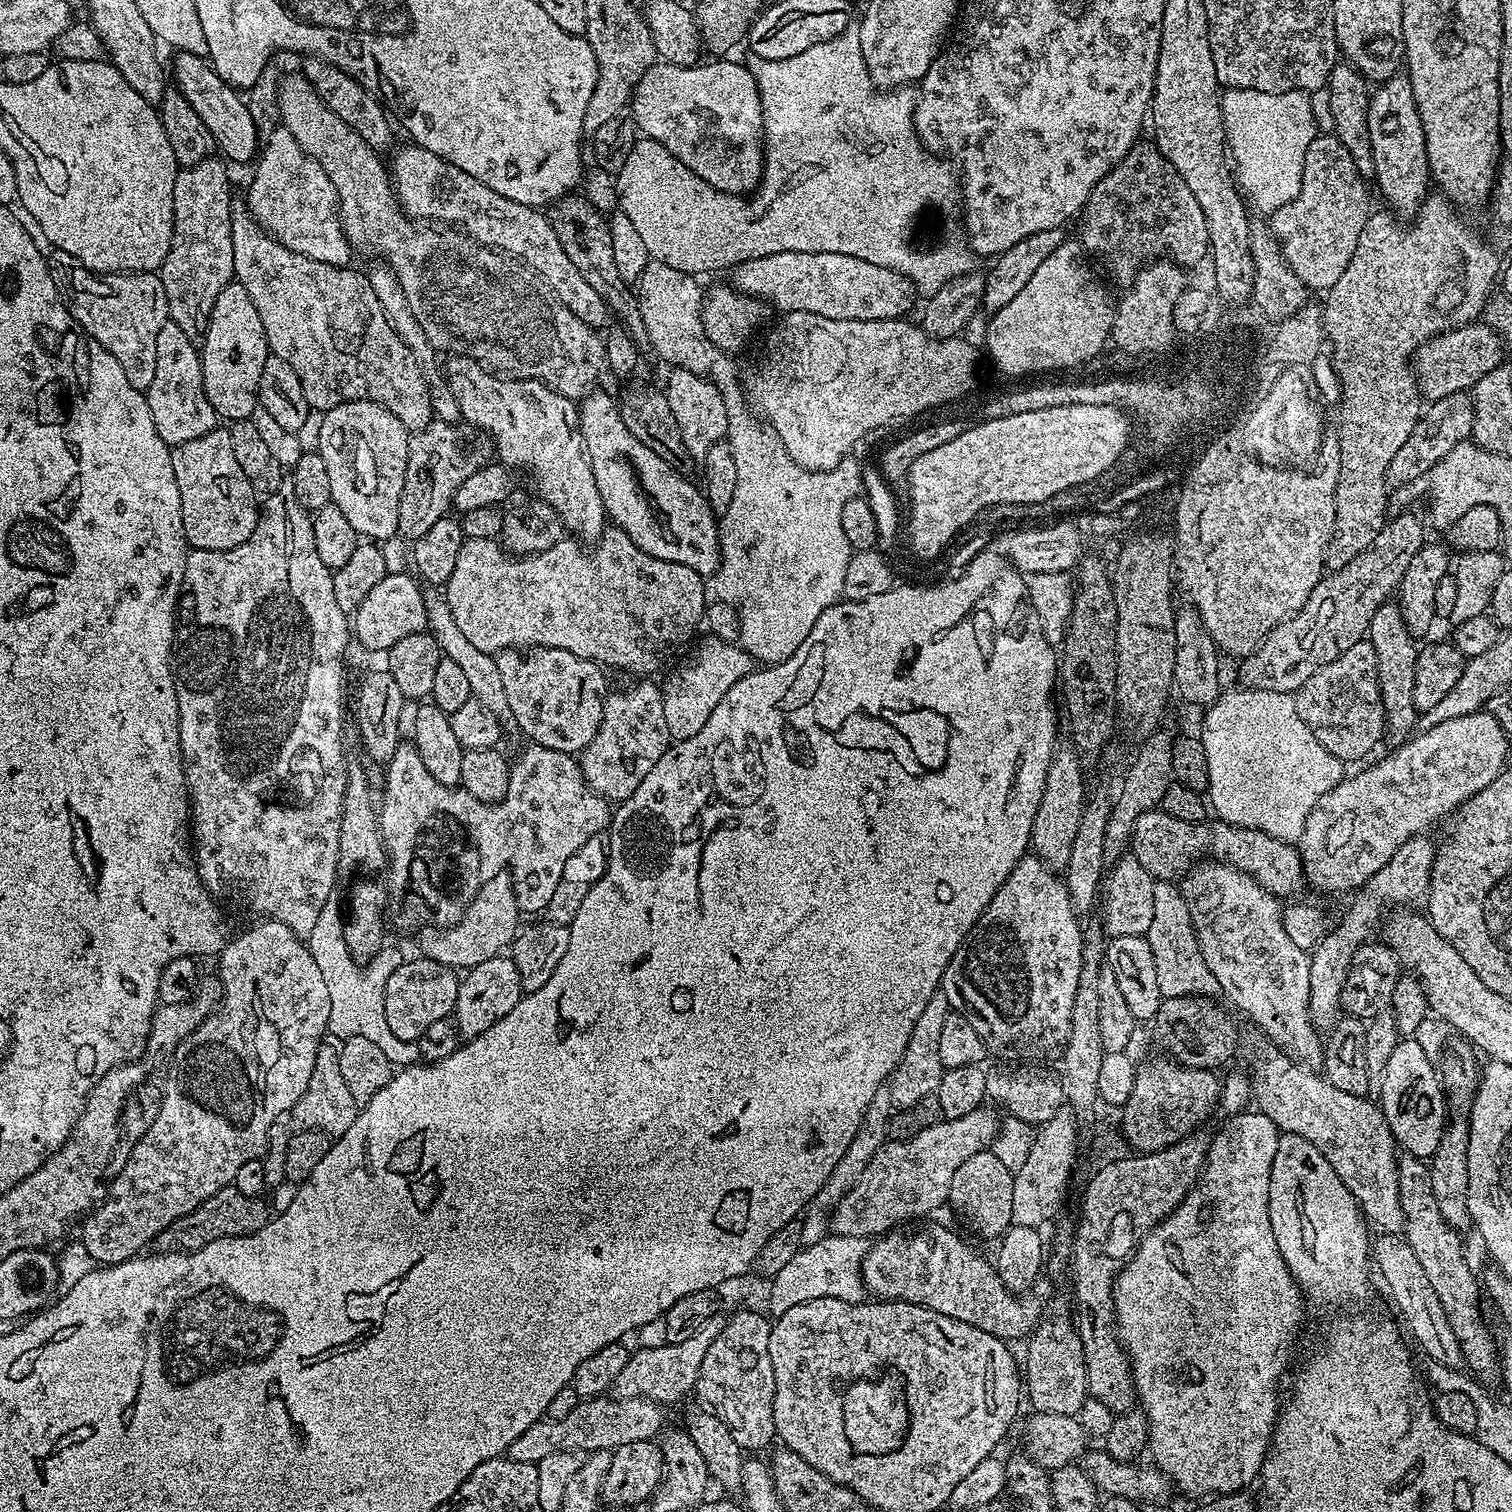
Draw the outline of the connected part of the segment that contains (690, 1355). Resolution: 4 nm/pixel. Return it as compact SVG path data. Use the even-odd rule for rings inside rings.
M714 1315L704 1323L704 1327L690 1334L686 1342L666 1343L657 1348L640 1348L636 1352L633 1351L629 1355L626 1367L622 1369L622 1374L618 1374L614 1385L615 1395L622 1398L644 1396L647 1400L655 1400L661 1406L676 1403L679 1405L685 1398L693 1395L696 1379L700 1377L702 1370L702 1358L706 1358L706 1350L710 1350L710 1342L714 1342L721 1327L721 1317ZM683 1396L688 1397L683 1398Z

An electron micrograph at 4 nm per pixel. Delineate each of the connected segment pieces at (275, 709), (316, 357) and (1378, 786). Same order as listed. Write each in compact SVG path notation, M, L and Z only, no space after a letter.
M284 482L279 491L269 495L263 501L262 507L259 509L260 517L254 526L254 534L250 534L250 538L246 542L242 542L242 546L234 546L234 550L198 550L191 549L186 558L186 574L182 578L182 586L180 587L180 603L176 606L176 634L174 637L174 647L172 649L172 677L176 679L176 697L178 698L178 714L180 715L180 749L184 755L184 780L188 784L188 794L190 797L190 836L194 841L194 859L196 862L196 873L200 876L200 881L206 886L206 890L214 898L219 898L221 901L233 900L236 904L245 904L252 912L257 912L257 917L277 920L286 926L290 926L290 930L294 930L294 934L301 938L307 938L310 930L314 930L314 922L318 922L318 914L322 914L322 906L326 906L328 900L333 899L332 887L337 887L336 879L336 863L338 862L338 842L340 841L340 827L342 826L342 794L346 790L346 751L344 752L344 651L348 648L348 640L350 644L350 616L347 612L334 610L334 604L330 602L324 608L324 614L320 612L316 616L314 608L306 608L308 614L302 616L300 620L290 620L288 616L288 586L290 586L290 552L292 552L292 526L290 526L290 514L288 514L288 496L290 490L294 490L294 486L290 482Z
M233 199L230 222L235 283L241 284L246 294L250 294L254 306L258 306L258 318L262 318L262 330L266 330L269 353L283 358L293 368L294 374L298 374L309 409L327 410L346 402L369 400L390 410L390 414L394 414L394 418L409 430L419 430L432 423L434 409L424 372L414 354L410 354L406 342L402 342L394 326L390 326L382 310L382 302L378 302L363 271L355 272L352 266L330 266L326 262L314 262L314 258L294 254L294 250L282 246L261 228L243 199Z
M1481 710L1462 718L1450 718L1433 728L1417 731L1407 742L1393 747L1385 760L1361 770L1357 776L1349 775L1334 790L1322 796L1310 810L1306 826L1298 838L1301 861L1313 880L1324 892L1345 892L1362 887L1365 882L1398 850L1402 842L1417 836L1440 815L1454 812L1478 790L1486 790L1505 771L1508 760L1509 733L1497 722L1492 713Z

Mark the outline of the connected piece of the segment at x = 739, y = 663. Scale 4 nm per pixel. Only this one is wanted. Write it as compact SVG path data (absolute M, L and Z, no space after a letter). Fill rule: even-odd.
M707 638L672 673L668 681L663 681L662 691L666 706L666 726L670 726L673 741L694 738L702 726L706 726L706 718L714 714L714 706L722 702L722 694L734 686L746 674L754 671L751 654L741 648L739 643L730 640Z

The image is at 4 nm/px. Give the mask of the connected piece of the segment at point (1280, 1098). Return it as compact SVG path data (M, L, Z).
M1258 1036L1258 1039L1252 1039L1246 1048L1251 1052L1250 1083L1252 1100L1257 1111L1266 1114L1281 1133L1298 1134L1299 1137L1306 1138L1323 1154L1323 1157L1330 1162L1330 1166L1333 1166L1338 1178L1342 1179L1343 1185L1350 1190L1351 1196L1359 1204L1361 1213L1367 1221L1374 1226L1376 1224L1387 1235L1401 1235L1404 1230L1405 1215L1402 1213L1401 1198L1398 1194L1396 1168L1398 1152L1395 1138L1379 1105L1369 1097L1349 1094L1330 1085L1323 1075L1314 1074L1306 1069L1309 1067L1300 1065L1291 1055L1277 1048L1267 1037Z

